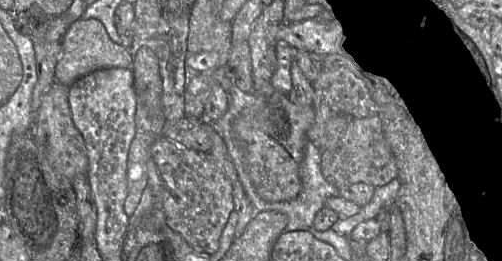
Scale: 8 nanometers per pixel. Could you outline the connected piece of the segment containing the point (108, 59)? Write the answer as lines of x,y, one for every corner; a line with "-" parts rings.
79,19
73,22
63,40
63,57
55,70
57,82
71,86
89,73
103,68
129,68
133,70
132,47
118,43
110,34
106,23
98,19

